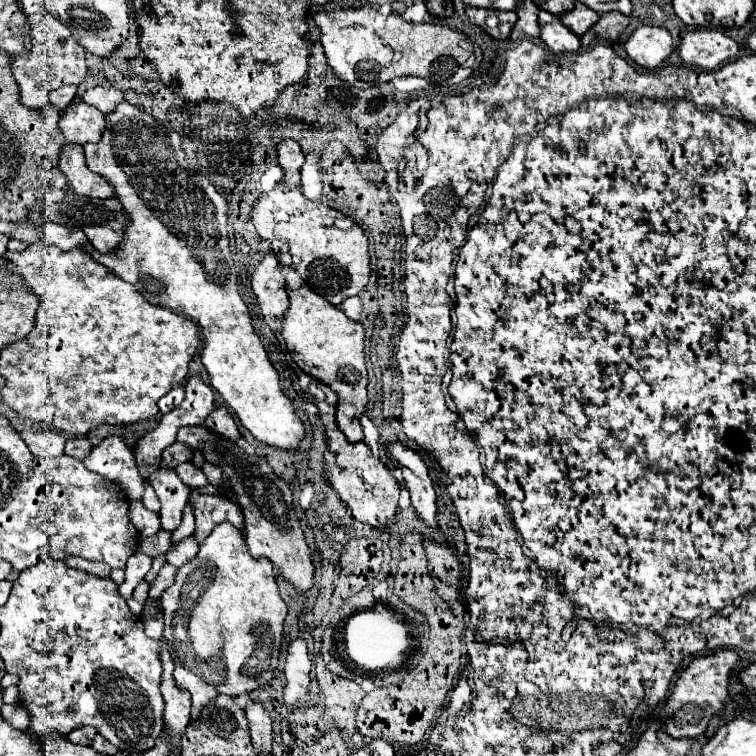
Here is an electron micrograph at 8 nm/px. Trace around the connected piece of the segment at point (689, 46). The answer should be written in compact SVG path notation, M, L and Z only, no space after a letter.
M697 29L687 31L677 47L679 57L693 67L713 71L723 63L731 61L739 51L739 45L717 29Z

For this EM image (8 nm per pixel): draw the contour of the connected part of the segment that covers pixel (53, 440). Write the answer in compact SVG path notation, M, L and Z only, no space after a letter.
M19 429L17 433L27 443L29 451L33 455L37 455L37 457L59 457L59 455L63 455L65 437L55 433L55 431L47 431L47 429Z

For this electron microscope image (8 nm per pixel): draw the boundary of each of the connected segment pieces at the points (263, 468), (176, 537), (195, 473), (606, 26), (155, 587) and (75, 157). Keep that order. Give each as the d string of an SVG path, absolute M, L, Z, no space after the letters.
M205 425L181 427L177 433L177 441L185 443L193 451L199 451L207 463L219 465L223 475L229 477L229 485L235 493L235 501L243 511L245 539L249 553L253 557L267 557L269 561L273 561L279 573L283 573L283 577L291 581L299 593L309 591L313 587L315 567L311 563L311 551L305 543L301 523L295 515L293 493L289 485L279 475L275 475L267 459L261 455L247 455L235 441L229 441L209 431Z
M187 503L187 507L183 509L183 521L173 531L173 541L181 541L183 537L189 537L193 535L193 531L195 531L195 515L193 515L193 507Z
M183 463L175 467L175 473L179 475L179 479L189 485L189 487L203 487L207 485L207 477L203 475L201 469L197 469L193 463Z
M609 11L609 13L603 13L599 17L599 21L581 37L581 45L583 47L589 47L597 41L617 41L619 35L625 31L625 27L629 25L629 17L621 15L619 11Z
M165 563L165 565L161 567L159 575L155 577L155 581L153 581L151 587L149 587L149 601L157 601L157 599L161 597L161 593L163 593L167 587L173 585L175 573L177 573L177 567L173 567L173 565L167 565L167 563Z
M63 145L59 157L59 169L67 177L71 189L77 195L87 195L95 199L113 197L113 187L101 179L101 175L93 175L85 165L83 145Z

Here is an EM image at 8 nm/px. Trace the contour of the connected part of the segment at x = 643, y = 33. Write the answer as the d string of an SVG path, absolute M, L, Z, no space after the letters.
M641 25L625 41L625 51L637 65L655 69L673 53L673 39L663 27Z

